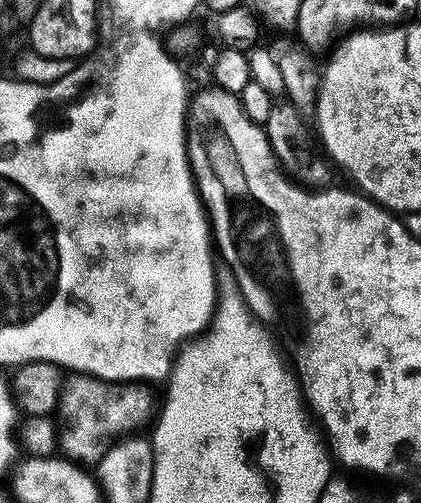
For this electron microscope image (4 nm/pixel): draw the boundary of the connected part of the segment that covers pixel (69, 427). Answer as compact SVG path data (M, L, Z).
M70 374L62 382L55 412L60 450L78 465L96 465L114 444L140 432L140 427L148 428L155 419L155 403L153 407L153 395L144 386L141 381L110 381L94 375Z

